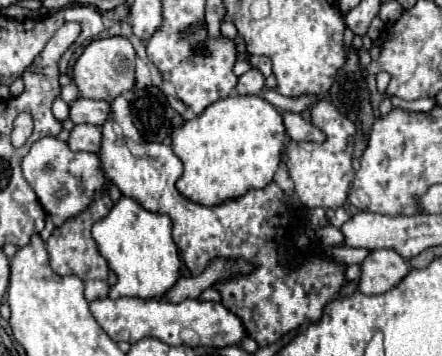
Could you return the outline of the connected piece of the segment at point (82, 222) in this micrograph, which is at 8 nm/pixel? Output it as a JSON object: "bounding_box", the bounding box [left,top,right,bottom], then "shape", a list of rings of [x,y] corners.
{"bounding_box":[46,191,114,301],"shape":[[[100,191],[94,199],[94,203],[84,211],[80,213],[78,217],[70,219],[68,223],[64,223],[62,227],[56,227],[50,235],[50,239],[46,241],[46,249],[48,249],[48,257],[50,257],[50,267],[56,275],[64,277],[64,275],[76,275],[82,279],[84,283],[84,297],[88,301],[94,301],[94,299],[102,299],[102,297],[108,297],[108,283],[106,283],[106,277],[108,277],[108,263],[106,259],[98,253],[98,247],[90,235],[90,229],[96,221],[102,221],[110,209],[114,207],[114,203],[110,201],[108,193],[106,191]]]}

